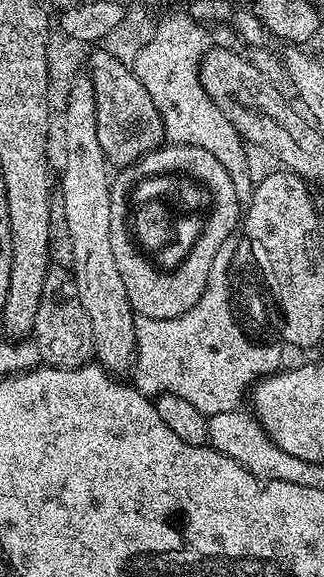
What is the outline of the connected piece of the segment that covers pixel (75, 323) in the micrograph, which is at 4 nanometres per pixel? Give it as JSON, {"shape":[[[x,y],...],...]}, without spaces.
{"shape":[[[54,268],[47,273],[33,335],[37,355],[47,367],[80,368],[93,359],[96,349],[92,322],[69,271]]]}

